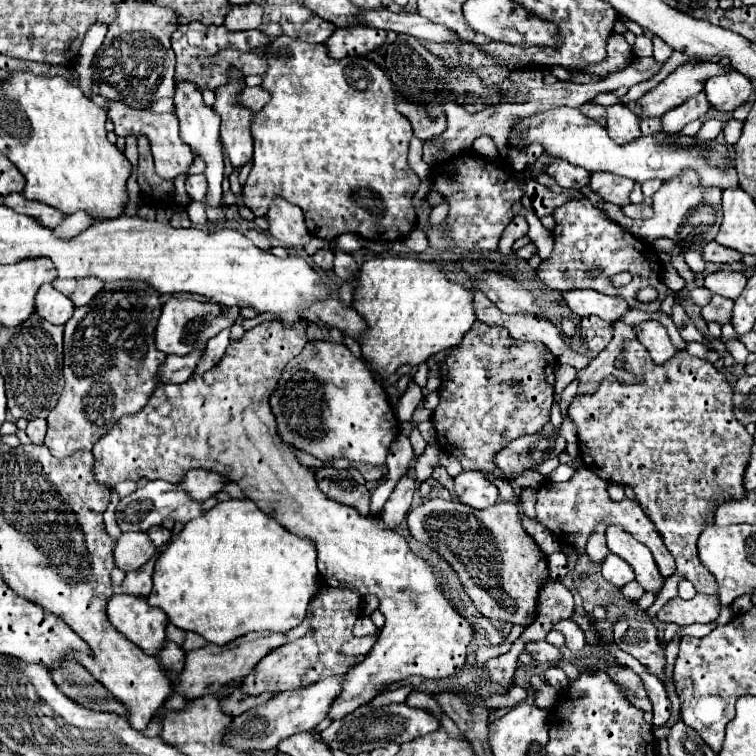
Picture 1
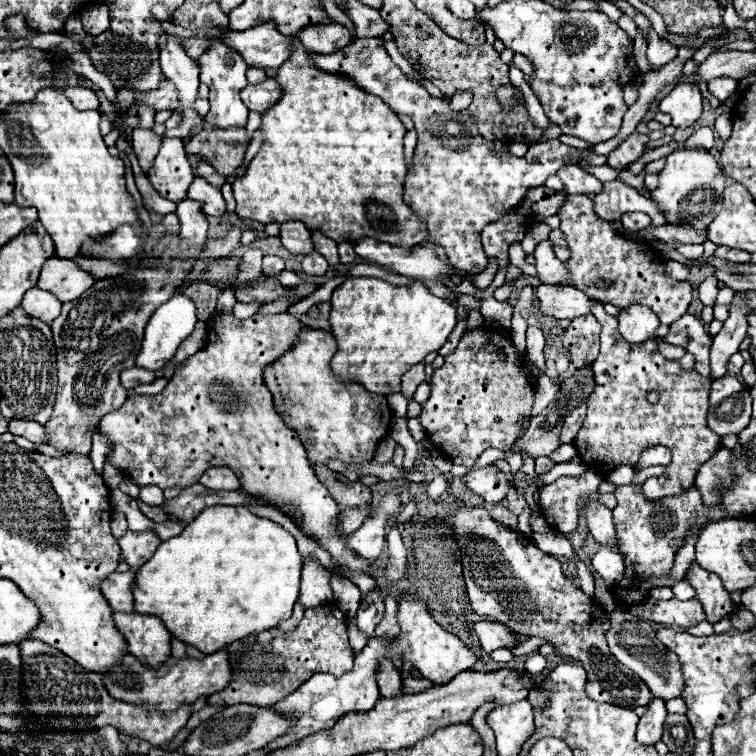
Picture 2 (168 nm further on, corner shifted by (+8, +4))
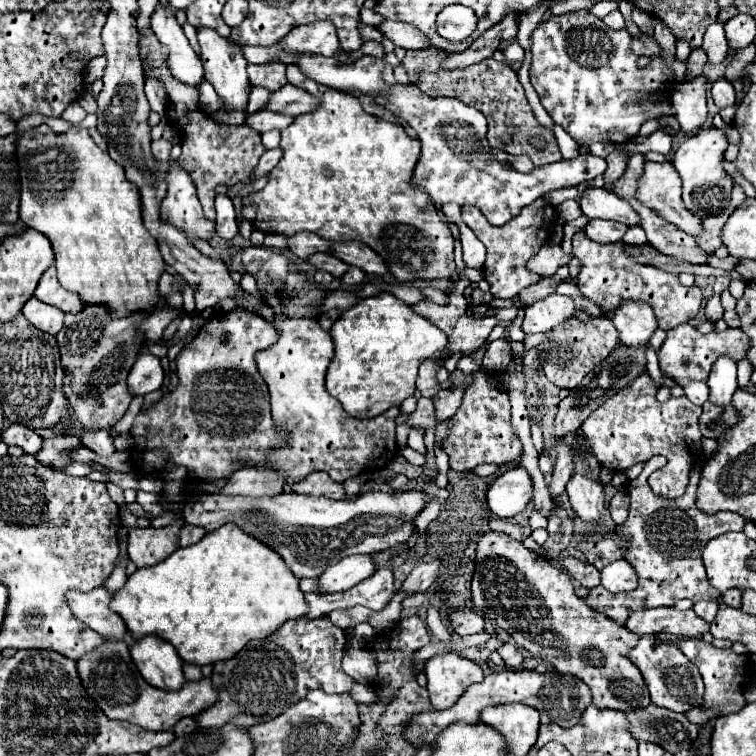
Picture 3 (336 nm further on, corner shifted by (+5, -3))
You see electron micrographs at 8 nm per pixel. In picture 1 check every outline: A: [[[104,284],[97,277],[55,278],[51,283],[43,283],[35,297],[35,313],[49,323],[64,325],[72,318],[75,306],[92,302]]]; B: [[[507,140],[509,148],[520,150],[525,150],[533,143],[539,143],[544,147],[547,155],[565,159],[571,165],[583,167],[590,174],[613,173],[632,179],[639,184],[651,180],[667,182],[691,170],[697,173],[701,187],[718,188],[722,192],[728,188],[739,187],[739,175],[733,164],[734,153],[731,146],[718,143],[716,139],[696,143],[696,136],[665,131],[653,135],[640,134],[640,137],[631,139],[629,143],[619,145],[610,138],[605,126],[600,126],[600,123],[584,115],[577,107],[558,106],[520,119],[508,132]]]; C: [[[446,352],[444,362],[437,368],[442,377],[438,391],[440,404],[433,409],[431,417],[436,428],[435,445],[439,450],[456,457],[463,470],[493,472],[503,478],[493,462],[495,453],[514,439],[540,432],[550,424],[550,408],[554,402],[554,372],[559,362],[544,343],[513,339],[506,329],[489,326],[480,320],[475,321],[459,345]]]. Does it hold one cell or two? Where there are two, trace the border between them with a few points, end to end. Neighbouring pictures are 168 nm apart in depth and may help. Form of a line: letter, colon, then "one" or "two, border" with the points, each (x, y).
A: two, border (50, 284), (59, 290), (74, 306)
B: one
C: one

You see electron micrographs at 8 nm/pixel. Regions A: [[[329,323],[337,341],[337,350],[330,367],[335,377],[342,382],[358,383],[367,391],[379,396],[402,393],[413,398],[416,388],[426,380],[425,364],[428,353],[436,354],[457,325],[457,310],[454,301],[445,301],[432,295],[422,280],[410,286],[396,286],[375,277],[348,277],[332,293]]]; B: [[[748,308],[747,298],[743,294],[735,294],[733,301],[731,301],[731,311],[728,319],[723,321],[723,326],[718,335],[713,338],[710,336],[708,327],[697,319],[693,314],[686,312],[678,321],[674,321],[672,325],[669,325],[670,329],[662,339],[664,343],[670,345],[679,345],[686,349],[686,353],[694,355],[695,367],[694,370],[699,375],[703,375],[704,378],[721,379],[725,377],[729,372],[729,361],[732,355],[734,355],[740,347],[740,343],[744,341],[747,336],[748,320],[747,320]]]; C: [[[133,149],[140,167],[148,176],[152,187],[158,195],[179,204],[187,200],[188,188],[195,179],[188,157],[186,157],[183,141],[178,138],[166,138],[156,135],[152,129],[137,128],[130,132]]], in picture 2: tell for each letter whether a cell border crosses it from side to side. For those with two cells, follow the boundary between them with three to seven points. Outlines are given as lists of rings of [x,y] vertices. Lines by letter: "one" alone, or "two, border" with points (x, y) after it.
A: two, border (426, 361), (416, 362), (401, 377), (401, 391)
B: two, border (713, 338), (709, 346), (709, 377)
C: two, border (164, 137), (161, 140), (151, 167), (145, 174)

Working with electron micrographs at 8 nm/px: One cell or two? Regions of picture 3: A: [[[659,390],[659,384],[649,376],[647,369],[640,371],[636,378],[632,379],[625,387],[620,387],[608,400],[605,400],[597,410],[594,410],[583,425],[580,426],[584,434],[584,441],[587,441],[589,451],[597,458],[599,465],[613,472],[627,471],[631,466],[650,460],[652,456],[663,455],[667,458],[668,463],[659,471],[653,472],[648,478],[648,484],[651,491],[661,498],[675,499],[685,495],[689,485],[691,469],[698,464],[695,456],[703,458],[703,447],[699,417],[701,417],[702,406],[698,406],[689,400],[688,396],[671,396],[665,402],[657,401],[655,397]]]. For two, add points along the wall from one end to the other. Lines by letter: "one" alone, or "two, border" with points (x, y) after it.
A: one

